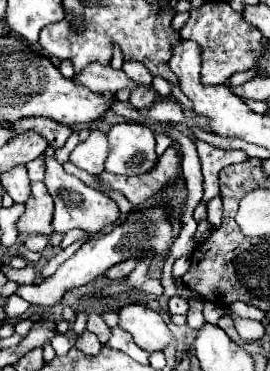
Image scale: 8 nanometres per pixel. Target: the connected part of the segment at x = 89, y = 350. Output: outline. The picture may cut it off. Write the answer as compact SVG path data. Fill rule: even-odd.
M85 329L85 331L77 337L75 347L77 347L79 351L83 351L85 355L95 355L95 353L99 353L101 343L99 343L99 339L97 339L97 335L95 335L95 333L91 333L91 331L87 331L87 329Z

